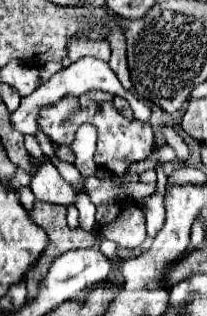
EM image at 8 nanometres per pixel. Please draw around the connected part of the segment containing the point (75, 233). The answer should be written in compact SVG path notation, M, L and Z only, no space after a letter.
M35 200L33 210L29 212L31 220L41 226L47 236L49 236L49 246L41 254L37 266L27 274L25 284L27 284L27 300L33 300L37 294L37 284L41 284L45 272L49 272L49 264L67 250L79 250L79 248L89 248L95 242L95 236L85 230L71 230L65 222L67 206L63 204L51 204L51 202L41 202Z

